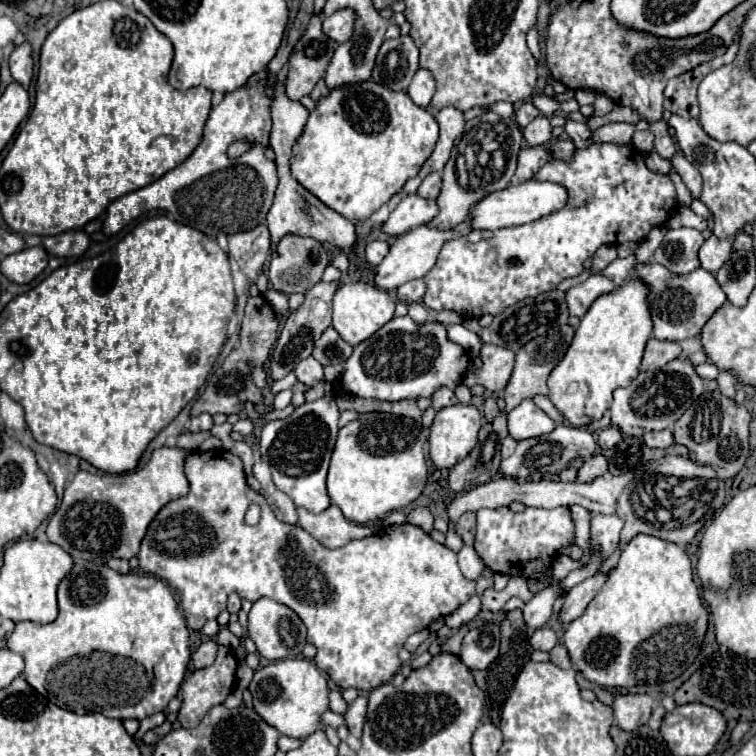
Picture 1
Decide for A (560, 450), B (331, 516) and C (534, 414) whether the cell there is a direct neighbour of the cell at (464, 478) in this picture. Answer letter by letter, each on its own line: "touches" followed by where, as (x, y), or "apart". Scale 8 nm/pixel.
A: touches (498, 466)
B: apart
C: touches (506, 424)

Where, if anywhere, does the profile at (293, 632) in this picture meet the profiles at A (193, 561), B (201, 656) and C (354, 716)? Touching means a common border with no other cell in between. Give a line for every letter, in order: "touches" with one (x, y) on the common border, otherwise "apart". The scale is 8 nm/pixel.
A: touches (290, 609)
B: apart
C: apart

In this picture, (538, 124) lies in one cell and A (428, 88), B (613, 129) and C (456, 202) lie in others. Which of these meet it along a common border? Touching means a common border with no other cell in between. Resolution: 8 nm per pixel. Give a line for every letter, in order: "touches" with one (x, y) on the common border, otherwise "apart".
A: apart
B: apart
C: touches (523, 136)

